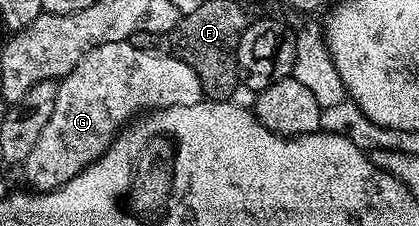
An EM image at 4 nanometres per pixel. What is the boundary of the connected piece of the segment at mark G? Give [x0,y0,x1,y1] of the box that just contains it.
[22,42,204,192]

